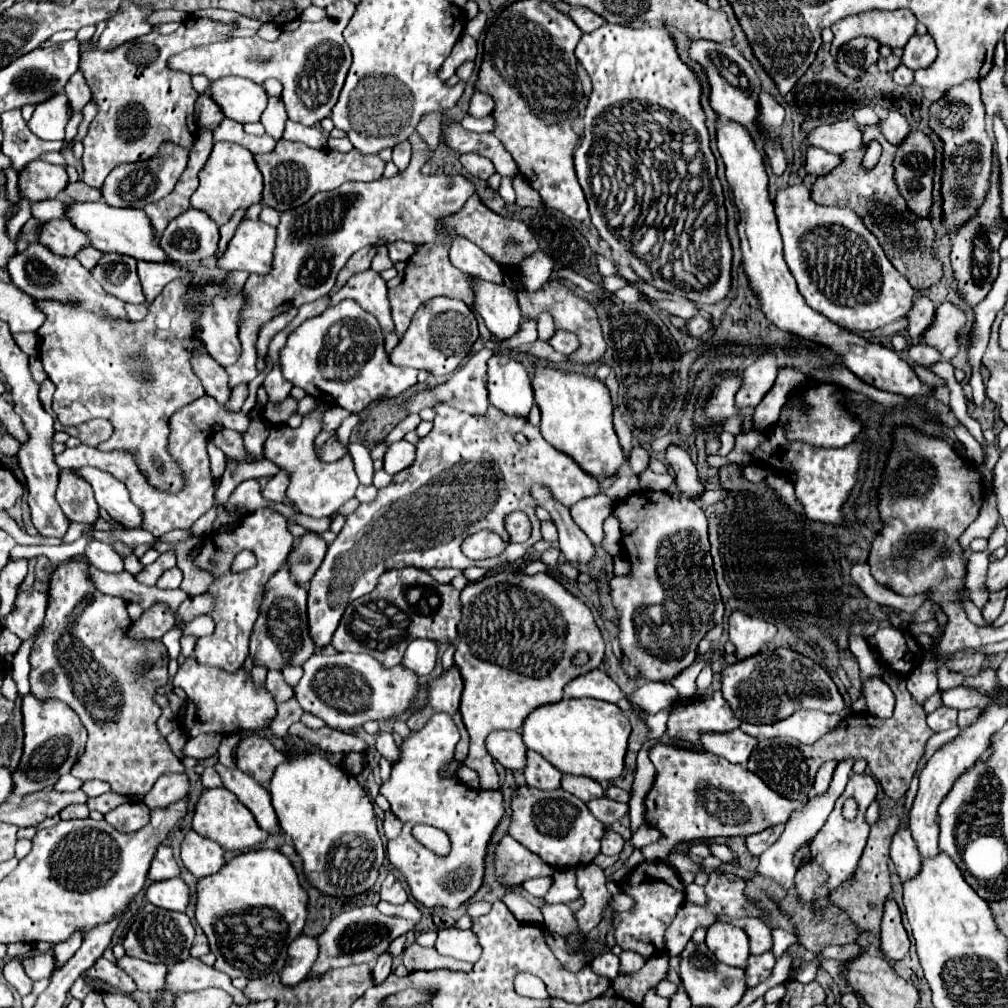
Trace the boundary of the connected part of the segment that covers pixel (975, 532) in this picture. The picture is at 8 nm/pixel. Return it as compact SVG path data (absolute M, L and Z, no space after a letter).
M990 494L984 500L984 506L982 506L978 518L960 536L960 544L966 548L974 538L990 538L998 526L998 520L1000 520L1000 516L996 510L996 494Z

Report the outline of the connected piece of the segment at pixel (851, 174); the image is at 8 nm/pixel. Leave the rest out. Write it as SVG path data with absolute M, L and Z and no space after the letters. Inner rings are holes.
M866 126L864 128L866 140L876 140L882 146L882 153L878 164L870 170L862 168L864 152L846 152L844 164L840 168L834 168L830 174L820 176L812 190L812 200L822 206L838 206L838 208L852 208L864 224L870 228L870 232L880 240L886 256L894 264L898 272L902 272L912 288L926 290L932 284L936 284L942 278L942 262L932 254L932 242L934 242L934 228L928 218L918 216L916 226L916 214L908 210L906 200L902 198L896 182L894 182L894 154L896 146L888 144L884 140L878 126Z

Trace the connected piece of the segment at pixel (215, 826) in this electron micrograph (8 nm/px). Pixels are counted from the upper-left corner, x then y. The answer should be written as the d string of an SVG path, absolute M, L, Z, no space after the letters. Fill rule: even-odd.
M208 788L202 792L198 804L196 804L196 812L194 812L194 820L192 820L192 828L200 834L206 836L214 842L218 842L222 848L226 850L236 850L236 852L248 852L258 848L260 844L266 842L268 834L256 824L252 812L226 788Z

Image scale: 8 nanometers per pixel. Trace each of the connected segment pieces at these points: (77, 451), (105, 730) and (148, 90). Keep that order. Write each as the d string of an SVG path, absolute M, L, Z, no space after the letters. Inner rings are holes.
M202 396L200 400L188 404L184 410L180 410L172 416L168 452L172 452L172 456L176 456L176 460L180 462L184 476L186 476L186 488L180 494L156 492L148 484L148 480L142 476L142 472L136 468L136 462L132 460L132 456L128 456L128 452L102 452L102 450L80 444L76 448L66 448L62 454L56 454L54 462L60 468L78 470L84 466L92 466L92 468L98 468L98 470L104 470L104 472L110 472L112 476L116 476L120 482L124 482L128 486L132 502L144 510L144 530L148 530L154 536L162 536L170 530L190 528L202 514L206 514L212 508L216 490L214 490L214 478L210 472L206 442L208 442L208 436L212 434L212 426L218 422L222 422L226 428L238 432L248 430L250 425L248 416L244 416L242 412L226 410L222 404L216 404L216 400L212 400L210 396Z
M70 560L60 564L50 578L48 612L44 628L36 638L30 654L30 692L36 696L58 696L58 700L72 706L88 730L86 752L72 768L72 776L80 780L104 780L114 792L124 796L144 796L152 784L164 772L184 772L182 762L172 754L166 738L158 732L156 720L162 710L154 702L156 688L168 684L168 652L162 640L134 640L128 636L130 616L126 612L126 600L118 596L96 594L88 578L84 576L84 562ZM52 672L54 682L46 684L44 674Z
M188 18L172 34L150 32L136 40L128 40L112 50L100 50L88 42L80 42L80 70L98 102L98 114L84 136L84 174L82 180L92 188L102 188L104 178L112 168L124 162L148 160L154 156L164 140L172 140L184 148L192 148L196 122L194 102L198 92L184 72L168 72L168 58L194 46L228 40L234 24L222 24L208 18Z

